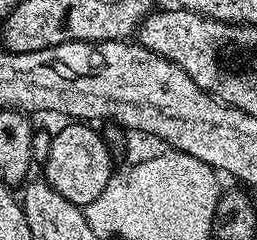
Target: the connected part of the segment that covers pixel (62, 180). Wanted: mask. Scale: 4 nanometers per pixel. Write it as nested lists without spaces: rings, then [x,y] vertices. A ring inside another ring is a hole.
[[[67,123],[63,130],[51,138],[51,147],[47,160],[42,162],[42,176],[57,191],[69,199],[69,203],[86,207],[105,191],[113,176],[113,160],[110,147],[103,141],[103,134],[98,128],[87,123]]]

